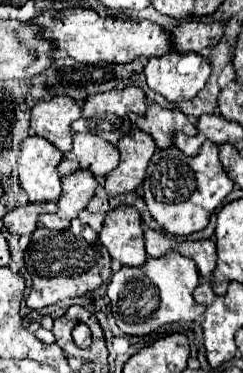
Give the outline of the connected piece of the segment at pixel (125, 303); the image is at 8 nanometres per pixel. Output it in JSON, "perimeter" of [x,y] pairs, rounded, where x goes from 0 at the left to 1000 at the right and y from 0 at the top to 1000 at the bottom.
{"perimeter":[[[700,673],[650,694],[609,694],[584,716],[502,716],[444,759],[444,796],[461,807],[453,823],[477,871],[519,898],[584,903],[683,866],[798,861],[848,828],[840,818],[807,818],[790,796],[815,753],[823,737],[807,705],[724,673]]]}

